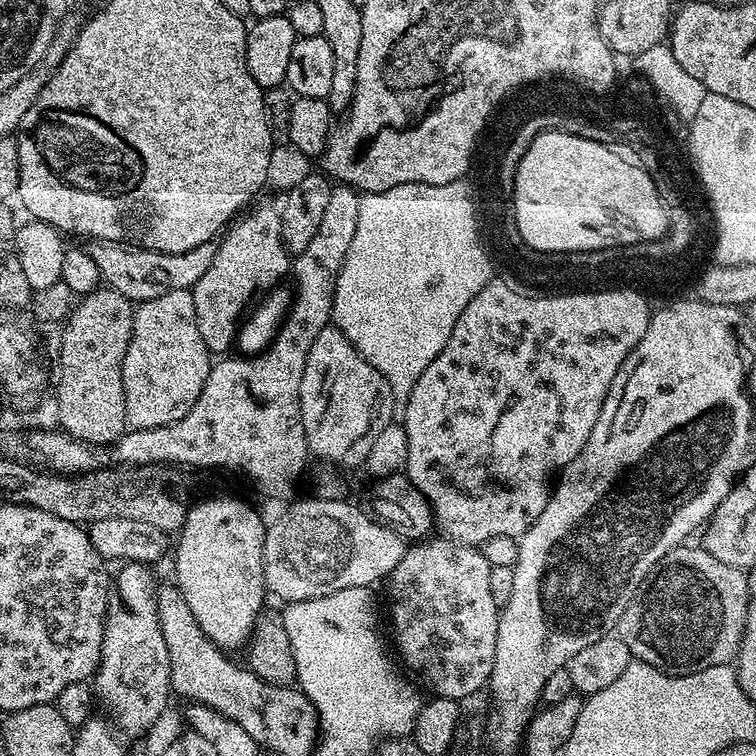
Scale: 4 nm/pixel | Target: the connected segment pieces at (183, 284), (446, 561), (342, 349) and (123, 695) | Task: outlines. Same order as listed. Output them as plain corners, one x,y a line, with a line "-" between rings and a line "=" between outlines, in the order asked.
93,240
87,245
90,258
94,258
98,265
103,283
133,302
153,300
174,290
191,290
198,278
202,278
202,274
210,270
210,262
214,262
216,249
217,245
212,242
194,246
194,250
178,254
155,252
149,248
127,248
101,240
=
428,542
409,547
402,562
398,562
392,575
387,577
392,636
396,639
396,648
400,651
405,666
410,671
417,672
433,688
436,696
464,702
467,696
474,695
483,684
485,687
492,679
501,609
494,598
490,598
490,582
483,559
460,560
459,554
444,544
424,543
=
324,328
322,334
314,338
314,346
310,346
306,370
302,374
300,422
309,453
345,470
359,464
361,467
368,459
370,446
374,446
374,438
382,434
386,425
393,423
392,407
392,391
386,378
382,378
366,358
362,358
339,328
=
128,562
124,569
114,576
114,592
120,595
124,608
128,612
109,611
104,618
104,633
102,634
102,646
100,647
100,665
94,673
94,696
97,701
108,704
107,715
114,721
115,727
125,732
128,736
143,737
148,728
154,726
162,710
170,707
171,678
170,662
167,658
167,646
163,640
162,630
159,624
157,612
158,593
152,585
153,570
147,563

